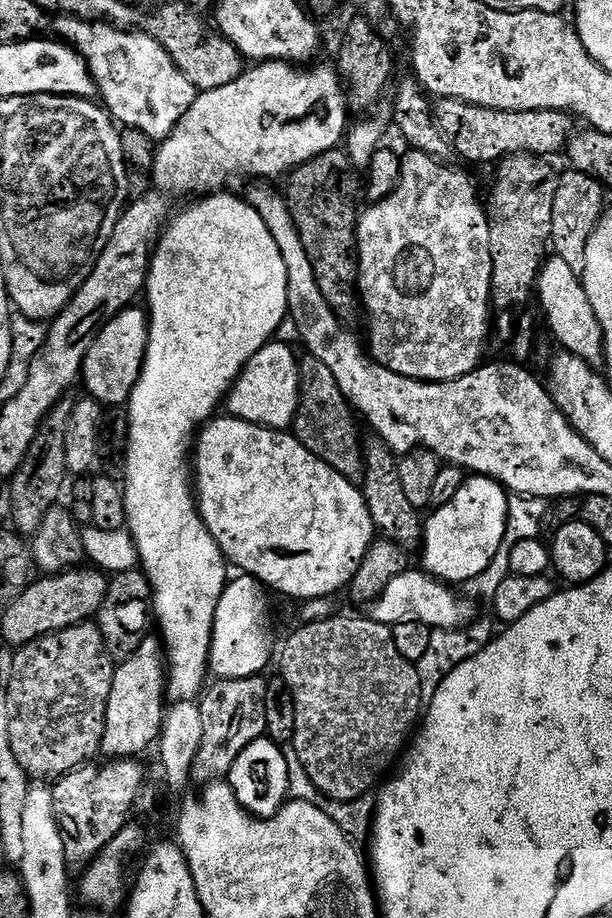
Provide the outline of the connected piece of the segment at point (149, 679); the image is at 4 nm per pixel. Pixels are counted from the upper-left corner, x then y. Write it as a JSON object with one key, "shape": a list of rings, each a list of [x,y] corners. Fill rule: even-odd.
{"shape":[[[146,638],[124,660],[119,661],[114,682],[110,686],[110,698],[106,706],[106,722],[104,723],[104,737],[100,743],[100,752],[108,758],[136,758],[148,747],[157,743],[164,727],[166,715],[166,656],[162,651],[159,639]]]}

